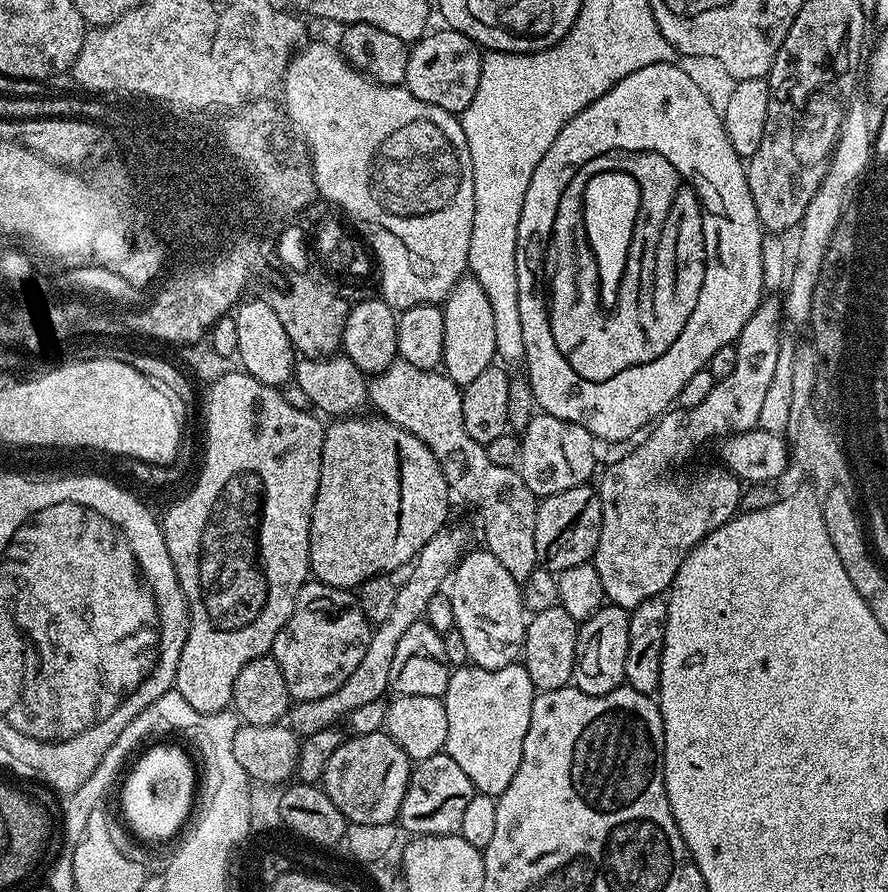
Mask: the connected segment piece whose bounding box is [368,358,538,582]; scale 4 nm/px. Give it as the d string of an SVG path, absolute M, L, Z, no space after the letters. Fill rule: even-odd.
M395 360L386 370L375 373L368 380L368 398L373 408L383 419L402 426L414 438L418 438L438 458L438 466L442 466L442 474L448 483L448 491L453 497L465 500L470 507L476 508L480 515L480 524L484 527L483 547L502 567L509 572L510 578L517 582L527 582L537 568L536 551L534 550L534 530L536 529L536 505L538 498L526 486L516 468L497 466L490 462L490 454L486 454L484 445L474 442L466 431L466 422L462 422L462 388L461 385L447 376L443 371L418 370L418 366L410 366L405 360Z

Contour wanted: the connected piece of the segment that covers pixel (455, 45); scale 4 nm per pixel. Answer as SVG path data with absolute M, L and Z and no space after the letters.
M429 31L409 47L403 87L414 94L414 98L430 102L430 106L442 106L447 112L463 114L466 106L470 106L470 98L474 98L474 90L478 90L482 52L466 34L443 31Z

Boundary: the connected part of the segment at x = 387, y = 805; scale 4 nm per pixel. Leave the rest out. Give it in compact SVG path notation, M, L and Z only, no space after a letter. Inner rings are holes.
M383 730L345 739L324 767L322 787L345 820L354 824L390 824L400 815L402 798L412 777L413 761Z

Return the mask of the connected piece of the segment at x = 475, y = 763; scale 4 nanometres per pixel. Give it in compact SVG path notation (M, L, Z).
M523 663L507 664L498 670L486 670L475 666L457 667L448 677L443 694L446 706L446 742L444 751L470 778L473 789L487 796L500 796L510 786L518 766L522 762L522 746L526 742L526 730L530 730L530 706L537 690L530 682L530 674Z

